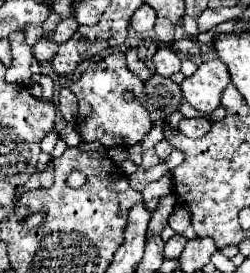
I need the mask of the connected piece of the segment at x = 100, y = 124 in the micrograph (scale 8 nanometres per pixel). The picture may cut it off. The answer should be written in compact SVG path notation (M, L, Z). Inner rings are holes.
M113 52L93 64L79 80L69 82L71 92L79 100L77 114L77 132L83 142L99 140L103 146L133 146L141 142L151 130L149 110L141 104L139 96L143 90L143 82L127 68L125 54ZM125 92L131 92L131 100L125 100Z

